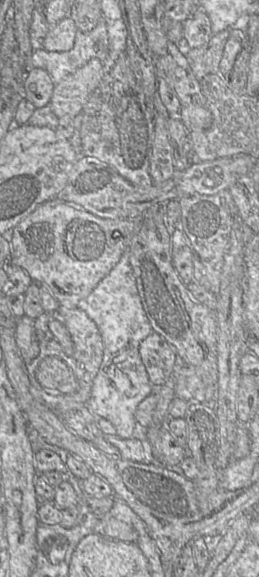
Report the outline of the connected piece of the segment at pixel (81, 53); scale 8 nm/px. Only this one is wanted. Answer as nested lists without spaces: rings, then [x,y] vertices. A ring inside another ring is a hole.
[[[102,18],[91,31],[77,30],[74,46],[69,51],[50,52],[43,47],[33,49],[30,66],[46,70],[56,85],[93,58],[104,63],[108,53],[108,28],[106,20]]]

